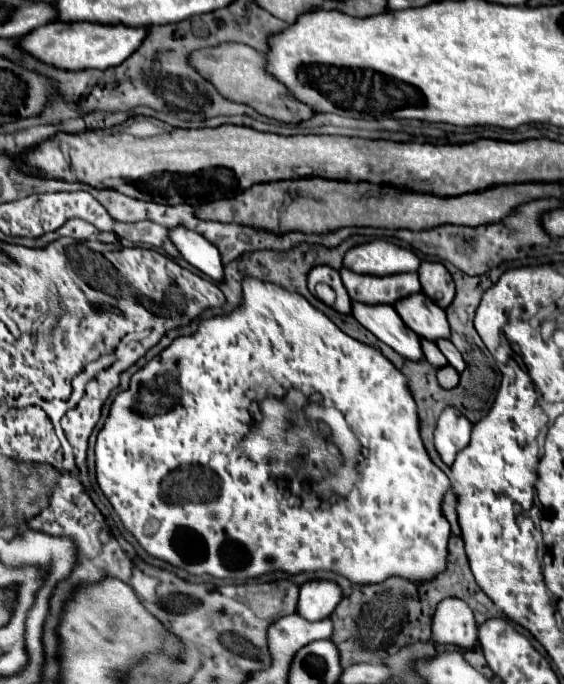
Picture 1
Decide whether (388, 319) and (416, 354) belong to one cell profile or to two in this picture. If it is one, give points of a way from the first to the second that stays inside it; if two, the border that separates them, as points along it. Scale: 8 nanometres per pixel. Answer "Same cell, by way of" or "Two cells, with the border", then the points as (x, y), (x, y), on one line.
Same cell, by way of (400, 337)

